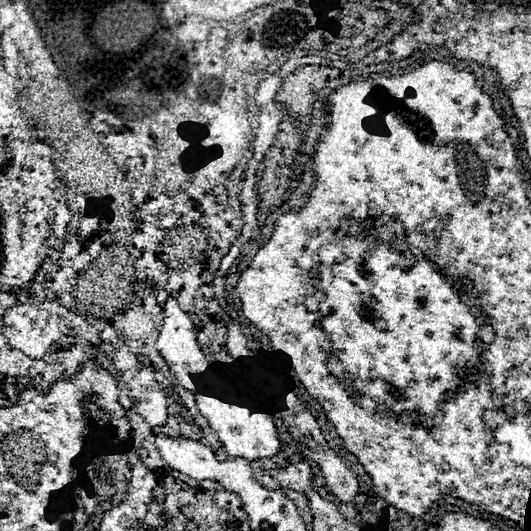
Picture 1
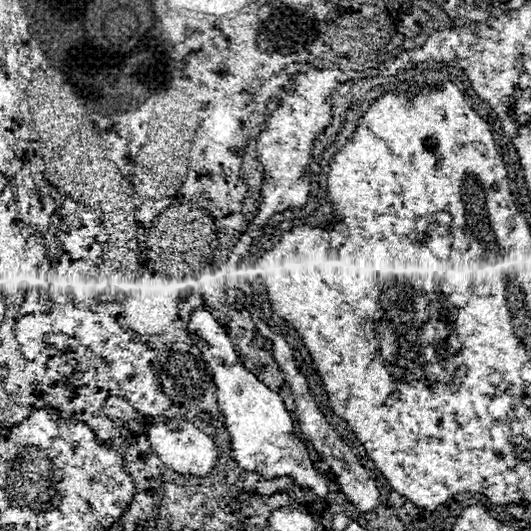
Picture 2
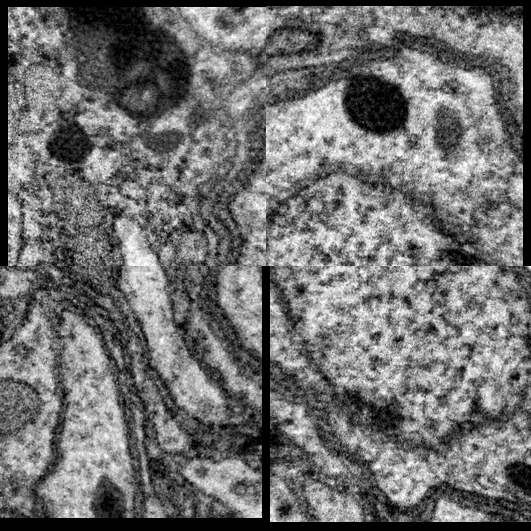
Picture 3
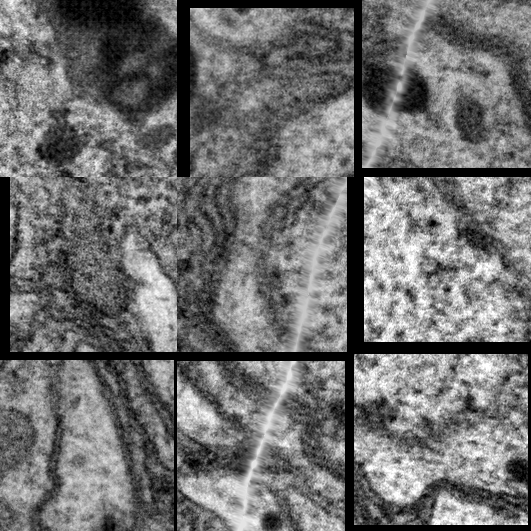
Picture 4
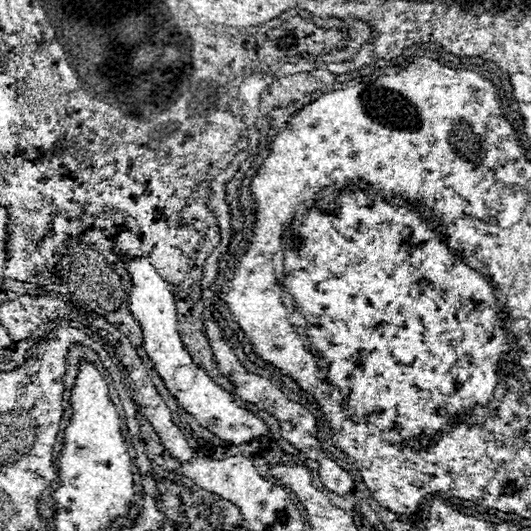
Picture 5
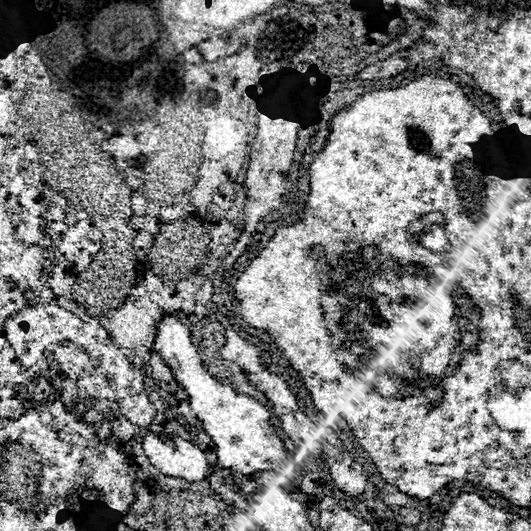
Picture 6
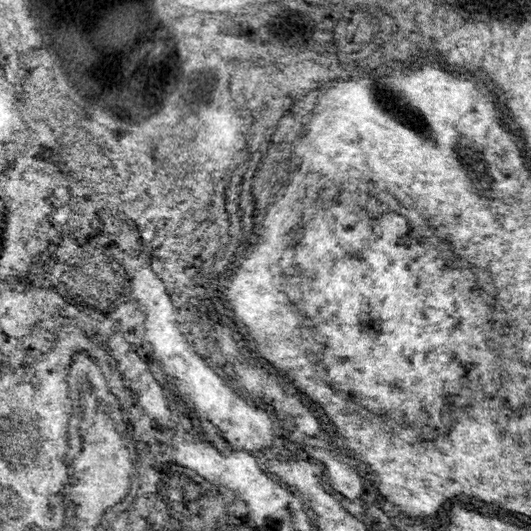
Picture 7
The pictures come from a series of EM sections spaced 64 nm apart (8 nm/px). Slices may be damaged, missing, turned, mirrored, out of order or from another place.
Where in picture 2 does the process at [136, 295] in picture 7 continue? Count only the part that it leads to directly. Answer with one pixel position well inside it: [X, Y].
[263, 437]

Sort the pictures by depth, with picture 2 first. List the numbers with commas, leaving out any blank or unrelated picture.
2, 6, 1, 7, 5, 4, 3

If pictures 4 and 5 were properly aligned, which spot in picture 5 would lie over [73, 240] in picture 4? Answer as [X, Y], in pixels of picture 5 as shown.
[66, 241]

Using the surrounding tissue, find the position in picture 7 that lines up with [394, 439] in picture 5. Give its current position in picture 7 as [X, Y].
[404, 441]

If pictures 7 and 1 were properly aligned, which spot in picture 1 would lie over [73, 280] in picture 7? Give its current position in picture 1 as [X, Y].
[76, 289]

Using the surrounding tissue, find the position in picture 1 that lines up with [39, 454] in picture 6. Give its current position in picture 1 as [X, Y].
[49, 449]

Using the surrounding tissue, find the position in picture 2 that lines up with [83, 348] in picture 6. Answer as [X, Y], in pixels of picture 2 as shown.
[92, 339]

